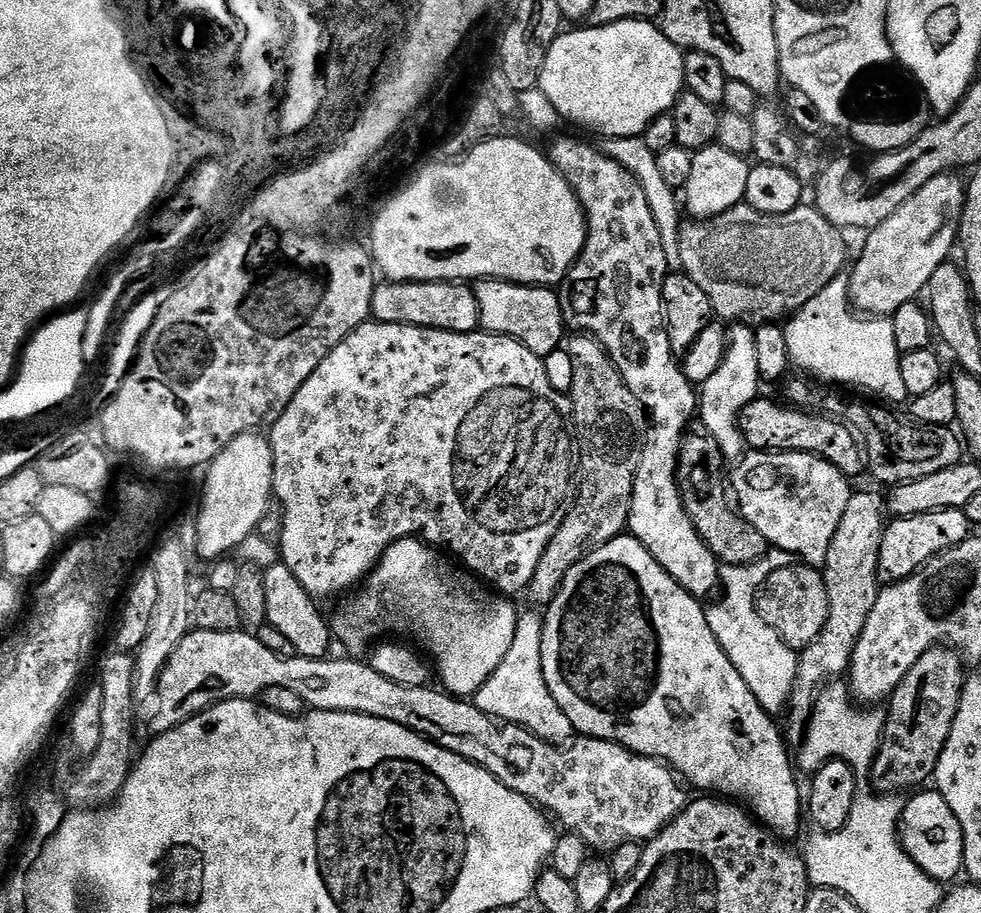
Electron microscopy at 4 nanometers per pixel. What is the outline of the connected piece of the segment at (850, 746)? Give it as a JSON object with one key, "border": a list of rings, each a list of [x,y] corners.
{"border":[[[847,683],[829,684],[820,695],[816,711],[808,722],[806,739],[799,749],[801,750],[800,760],[798,756],[799,771],[814,774],[826,762],[841,760],[849,764],[857,774],[867,773],[880,750],[885,719],[885,713],[879,707],[872,706],[865,710],[858,706]]]}

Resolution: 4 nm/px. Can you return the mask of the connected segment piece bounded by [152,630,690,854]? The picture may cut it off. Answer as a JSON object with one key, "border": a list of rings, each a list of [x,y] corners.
{"border":[[[248,630],[189,631],[188,636],[182,638],[182,642],[174,650],[174,654],[170,654],[168,665],[160,672],[158,685],[160,713],[152,720],[153,733],[171,732],[179,724],[203,714],[206,709],[217,707],[223,700],[252,700],[260,698],[268,687],[284,686],[294,690],[307,707],[317,713],[382,718],[386,722],[398,722],[398,726],[414,730],[419,736],[424,736],[438,746],[474,762],[480,768],[485,768],[510,790],[525,796],[533,804],[547,810],[553,817],[556,815],[568,827],[565,829],[571,835],[581,836],[588,843],[589,849],[596,851],[597,848],[600,851],[597,853],[600,854],[610,854],[623,844],[640,844],[654,839],[689,803],[690,796],[684,793],[685,785],[678,779],[677,773],[663,760],[657,760],[654,756],[639,756],[629,748],[623,748],[621,744],[609,740],[576,738],[567,746],[548,744],[522,726],[503,723],[476,708],[475,703],[464,698],[453,698],[439,687],[436,689],[432,688],[433,686],[422,688],[402,686],[378,674],[378,670],[374,670],[371,663],[363,659],[332,659],[315,660],[298,655],[279,656],[274,654],[274,650],[266,650],[259,635]]]}

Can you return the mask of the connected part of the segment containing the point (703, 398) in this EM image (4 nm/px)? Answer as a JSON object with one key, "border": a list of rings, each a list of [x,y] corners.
{"border":[[[736,326],[731,329],[728,338],[726,358],[722,358],[722,366],[710,374],[710,378],[698,392],[698,420],[699,423],[714,434],[721,454],[725,461],[739,462],[746,455],[744,435],[740,429],[740,415],[752,400],[761,395],[760,371],[758,370],[758,350],[754,347],[755,331],[748,326]]]}

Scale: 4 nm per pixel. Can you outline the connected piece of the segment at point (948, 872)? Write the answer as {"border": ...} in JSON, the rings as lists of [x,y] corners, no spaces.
{"border":[[[920,790],[916,796],[904,805],[904,813],[900,816],[900,844],[906,854],[930,878],[941,882],[952,880],[961,875],[964,866],[964,839],[962,826],[958,818],[954,818],[954,810],[946,806],[946,798],[935,790]]]}

